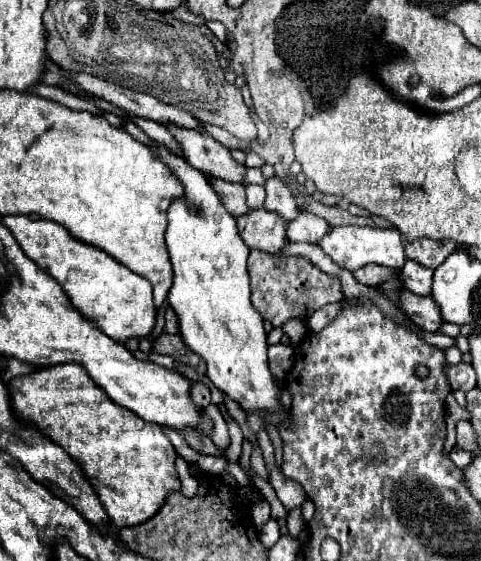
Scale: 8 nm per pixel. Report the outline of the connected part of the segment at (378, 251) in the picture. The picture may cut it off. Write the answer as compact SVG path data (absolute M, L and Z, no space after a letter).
M333 227L321 241L319 247L341 267L347 271L355 271L367 263L377 263L391 269L403 269L405 263L405 247L401 241L401 233L393 227Z

